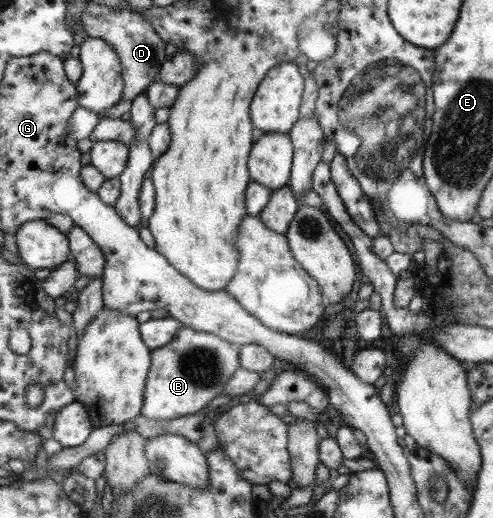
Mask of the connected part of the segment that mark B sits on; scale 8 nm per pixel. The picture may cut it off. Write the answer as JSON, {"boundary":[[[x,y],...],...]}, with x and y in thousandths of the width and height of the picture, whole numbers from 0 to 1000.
{"boundary":[[[371,631],[349,660],[310,676],[310,708],[294,741],[286,799],[312,811],[349,811],[396,795],[452,761],[475,720],[489,712],[485,672],[428,641]]]}

